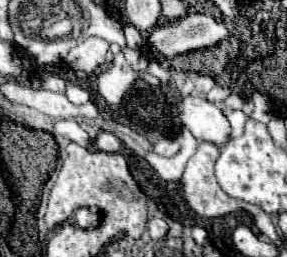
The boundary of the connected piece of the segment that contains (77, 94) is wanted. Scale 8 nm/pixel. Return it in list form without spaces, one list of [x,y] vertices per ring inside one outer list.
[[[73,83],[67,85],[65,95],[67,95],[67,99],[69,99],[71,103],[75,103],[75,105],[83,105],[83,103],[89,101],[89,93],[87,93],[85,89],[81,89],[79,85],[73,85]]]

